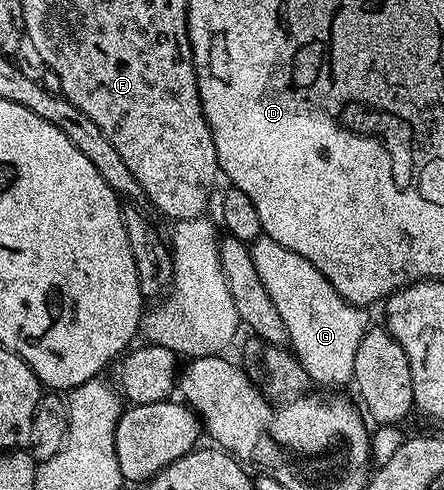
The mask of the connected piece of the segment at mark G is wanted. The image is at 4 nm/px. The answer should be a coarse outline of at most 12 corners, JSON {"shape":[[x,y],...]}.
{"shape":[[260,236],[257,275],[312,383],[355,376],[368,311]]}

